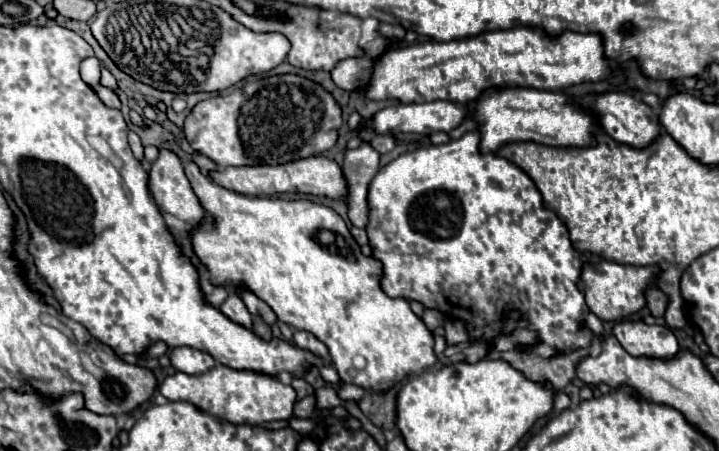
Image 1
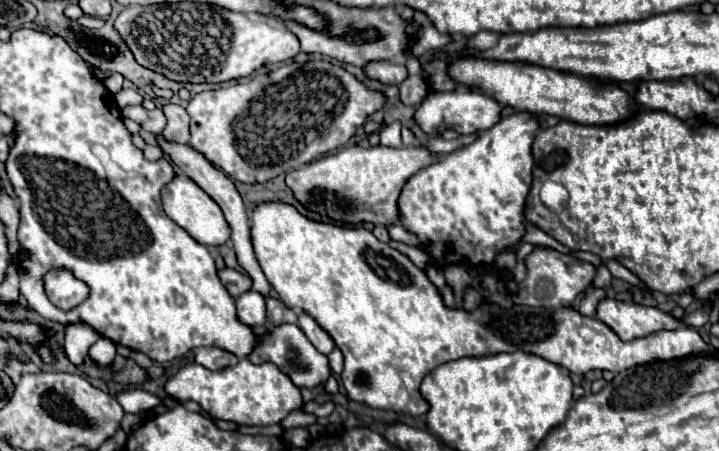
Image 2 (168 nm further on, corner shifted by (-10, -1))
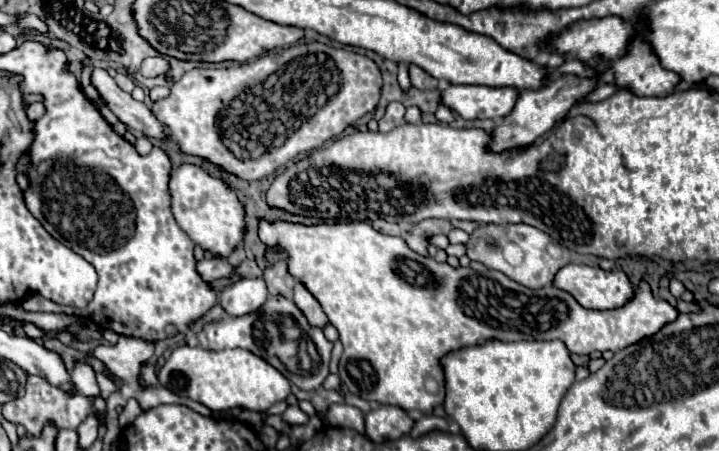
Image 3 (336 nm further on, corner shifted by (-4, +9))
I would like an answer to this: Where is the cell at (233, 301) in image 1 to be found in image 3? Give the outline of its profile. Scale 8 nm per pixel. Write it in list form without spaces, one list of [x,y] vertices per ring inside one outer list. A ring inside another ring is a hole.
[[[244,278],[230,288],[224,288],[218,296],[218,304],[230,316],[244,316],[258,310],[258,306],[262,306],[266,298],[268,290],[262,278]]]

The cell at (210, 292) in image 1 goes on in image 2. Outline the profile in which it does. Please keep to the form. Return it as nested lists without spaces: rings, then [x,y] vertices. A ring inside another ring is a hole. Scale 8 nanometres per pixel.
[[[232,268],[220,270],[218,276],[220,276],[220,282],[226,286],[226,290],[228,290],[228,294],[230,294],[232,298],[240,296],[242,292],[250,290],[250,286],[252,286],[252,282],[250,282],[250,278],[248,278],[246,274],[242,274],[242,272],[238,272],[238,270],[232,270]]]

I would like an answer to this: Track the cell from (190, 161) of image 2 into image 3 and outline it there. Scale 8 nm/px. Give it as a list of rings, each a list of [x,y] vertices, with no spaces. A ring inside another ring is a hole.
[[[94,68],[90,76],[90,84],[98,90],[100,98],[106,102],[106,106],[118,116],[120,122],[124,122],[128,128],[140,130],[148,138],[162,140],[164,136],[170,136],[170,130],[156,120],[156,116],[146,108],[144,102],[136,102],[130,94],[120,90],[112,76],[104,68]]]

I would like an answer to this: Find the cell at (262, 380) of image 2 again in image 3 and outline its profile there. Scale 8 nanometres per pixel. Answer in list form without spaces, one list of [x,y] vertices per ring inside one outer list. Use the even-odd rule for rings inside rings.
[[[178,346],[166,364],[158,370],[158,382],[178,396],[188,396],[210,410],[230,410],[230,408],[246,408],[254,412],[264,412],[272,404],[286,400],[290,394],[290,382],[266,360],[258,358],[250,350],[232,348],[210,352],[192,346]]]

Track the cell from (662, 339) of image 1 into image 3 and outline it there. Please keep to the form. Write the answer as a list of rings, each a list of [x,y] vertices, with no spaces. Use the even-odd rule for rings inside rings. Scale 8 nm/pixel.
[[[566,264],[566,266],[562,266],[556,272],[552,284],[558,286],[560,290],[570,292],[584,308],[594,308],[594,310],[610,310],[610,308],[624,306],[632,298],[632,292],[634,292],[634,288],[632,288],[632,284],[630,284],[630,280],[626,278],[624,272],[620,272],[620,270],[606,272],[598,266],[586,266],[586,264]]]

